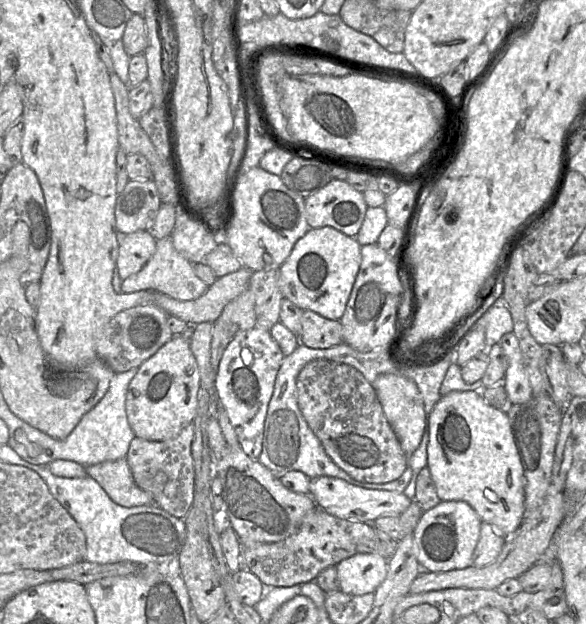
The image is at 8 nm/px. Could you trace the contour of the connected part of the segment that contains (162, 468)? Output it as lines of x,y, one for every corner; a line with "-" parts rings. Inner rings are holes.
191,423
173,439
148,441
135,437
126,457
136,485
152,494
155,505
179,519
186,517
194,499
195,472
192,457
194,435
194,426
-
158,472
164,472
167,475
168,480
165,485
158,485
154,481
154,476

